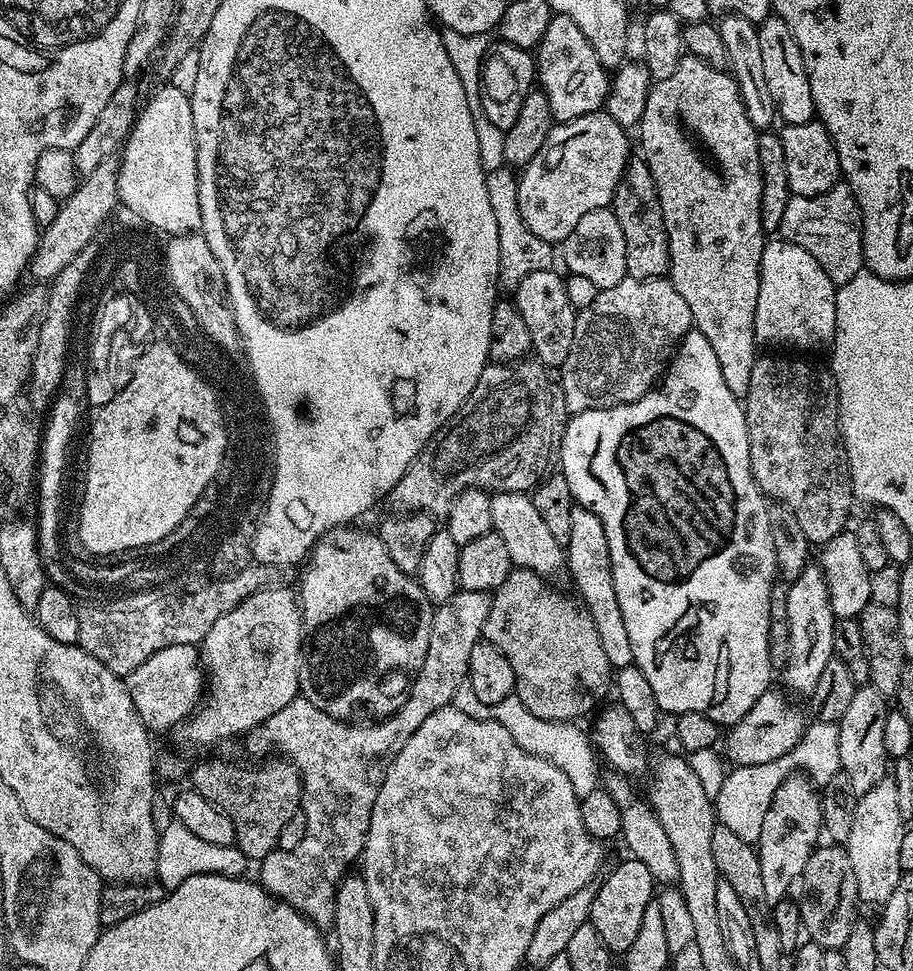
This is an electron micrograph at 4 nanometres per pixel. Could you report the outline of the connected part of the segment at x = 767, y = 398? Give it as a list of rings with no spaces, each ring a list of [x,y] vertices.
[[[772,354],[776,356],[761,355],[754,362],[754,370],[750,374],[750,390],[747,396],[743,397],[744,417],[748,427],[748,445],[750,446],[750,470],[754,482],[759,486],[761,492],[769,501],[785,504],[794,510],[794,515],[798,517],[798,526],[802,534],[806,534],[809,545],[823,546],[830,538],[834,538],[838,533],[845,531],[848,520],[848,511],[854,505],[852,494],[852,479],[848,473],[848,459],[844,453],[844,440],[840,437],[840,404],[836,401],[836,378],[827,367],[819,368],[816,364],[807,364],[807,359],[796,358],[800,360],[787,360],[787,355]]]

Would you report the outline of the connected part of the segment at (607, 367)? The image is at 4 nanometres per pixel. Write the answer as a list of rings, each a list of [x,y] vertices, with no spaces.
[[[626,278],[618,286],[599,289],[590,306],[576,313],[574,342],[562,369],[564,404],[569,413],[633,404],[651,392],[671,364],[680,341],[693,328],[686,298],[667,278]]]

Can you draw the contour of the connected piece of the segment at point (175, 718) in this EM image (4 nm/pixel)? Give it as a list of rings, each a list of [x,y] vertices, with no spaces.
[[[194,644],[166,646],[166,650],[150,654],[138,670],[126,677],[126,683],[130,702],[134,702],[134,710],[138,710],[138,718],[142,718],[149,733],[171,733],[196,711],[205,695],[206,677],[200,662],[200,649]]]

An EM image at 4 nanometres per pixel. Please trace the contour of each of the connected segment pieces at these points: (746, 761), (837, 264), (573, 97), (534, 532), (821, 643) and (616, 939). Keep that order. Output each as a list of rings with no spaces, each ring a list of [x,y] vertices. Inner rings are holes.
[[[774,688],[764,692],[738,723],[729,727],[730,734],[724,740],[724,754],[727,761],[735,767],[774,762],[783,754],[789,753],[801,740],[806,719],[804,720],[803,714],[789,702],[790,698],[783,691],[780,692],[776,692]]]
[[[843,182],[817,196],[793,196],[788,200],[779,235],[794,242],[794,246],[802,246],[802,250],[807,250],[837,286],[850,282],[850,278],[854,278],[865,267],[860,207],[850,186]]]
[[[559,14],[550,18],[546,34],[542,34],[542,42],[534,50],[534,59],[538,88],[550,102],[553,121],[573,120],[605,107],[610,83],[609,69],[598,62],[594,46],[590,46],[586,34],[582,34],[582,30],[578,30],[570,18]]]
[[[497,492],[490,502],[490,518],[492,519],[492,531],[497,532],[506,542],[506,550],[510,550],[510,558],[513,565],[536,572],[539,576],[552,578],[555,572],[563,573],[566,568],[566,552],[554,537],[550,530],[534,510],[534,502],[527,492]]]
[[[809,562],[802,574],[790,582],[786,618],[789,622],[789,660],[782,671],[783,687],[789,693],[811,694],[814,686],[818,686],[818,678],[826,662],[834,659],[834,626],[837,622],[830,606],[830,594],[826,590],[826,578],[819,563]]]
[[[624,858],[624,861],[604,881],[602,880],[599,881],[596,888],[590,923],[601,935],[602,942],[612,954],[623,954],[626,950],[630,950],[630,945],[634,942],[638,929],[642,927],[646,906],[653,903],[654,881],[650,870],[646,870],[646,866],[642,866],[642,862],[631,858]]]

